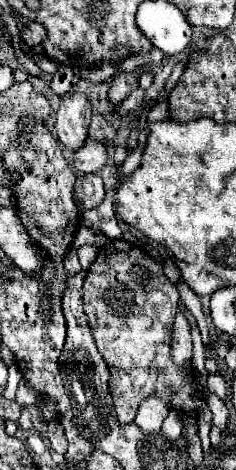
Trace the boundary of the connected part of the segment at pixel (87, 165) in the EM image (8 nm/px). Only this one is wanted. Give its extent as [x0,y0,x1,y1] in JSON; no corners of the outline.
[73,138,109,172]

